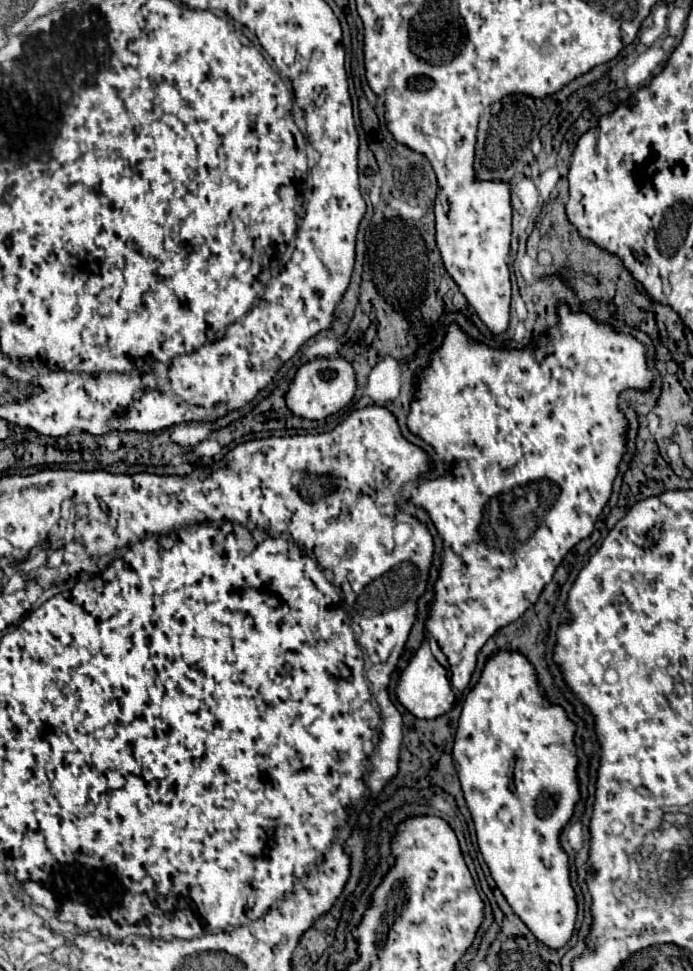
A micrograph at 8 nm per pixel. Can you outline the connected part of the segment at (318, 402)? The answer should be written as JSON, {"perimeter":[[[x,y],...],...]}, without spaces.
{"perimeter":[[[323,357],[323,359],[313,359],[301,365],[301,369],[297,369],[295,379],[289,383],[285,403],[289,411],[297,417],[325,419],[337,413],[341,407],[345,407],[353,399],[353,395],[355,395],[355,371],[351,363],[345,361],[343,357],[337,359]]]}

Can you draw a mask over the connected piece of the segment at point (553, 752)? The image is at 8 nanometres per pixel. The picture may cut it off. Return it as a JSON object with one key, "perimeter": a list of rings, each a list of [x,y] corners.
{"perimeter":[[[497,651],[487,657],[479,681],[465,697],[453,743],[459,781],[475,821],[479,851],[489,865],[491,877],[511,909],[549,949],[565,947],[575,933],[577,921],[577,897],[569,881],[569,857],[559,841],[581,797],[575,731],[577,725],[561,705],[545,705],[537,669],[527,655],[521,651]]]}

